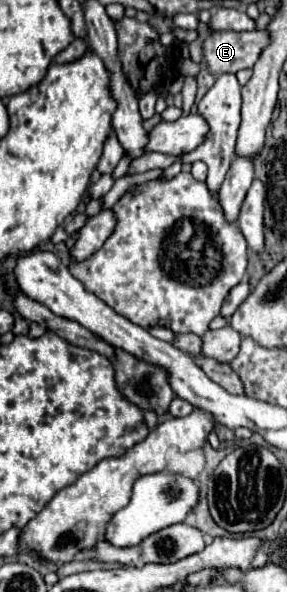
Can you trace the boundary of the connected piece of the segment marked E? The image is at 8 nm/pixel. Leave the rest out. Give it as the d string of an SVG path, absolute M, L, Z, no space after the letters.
M211 31L207 39L203 41L203 61L213 77L219 77L223 73L237 73L245 67L253 67L259 59L261 49L269 43L267 31Z

